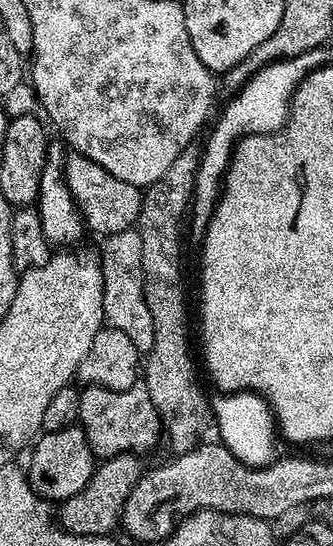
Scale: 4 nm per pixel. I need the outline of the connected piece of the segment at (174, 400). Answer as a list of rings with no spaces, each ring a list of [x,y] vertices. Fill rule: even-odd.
[[[191,146],[185,148],[180,154],[180,158],[176,158],[176,162],[172,162],[172,166],[168,166],[168,170],[164,170],[164,174],[156,182],[152,182],[142,193],[142,213],[138,216],[137,230],[140,238],[144,242],[144,298],[148,302],[148,310],[152,310],[152,326],[154,327],[154,341],[150,347],[150,351],[144,360],[144,386],[150,395],[150,401],[153,402],[155,409],[164,421],[164,436],[170,439],[171,453],[181,454],[184,452],[193,452],[199,443],[202,431],[206,428],[206,419],[211,419],[211,405],[208,403],[208,396],[202,393],[202,384],[198,381],[198,368],[194,365],[194,356],[190,353],[190,312],[186,309],[186,288],[182,285],[182,234],[184,238],[184,221],[188,216],[188,209],[191,207],[191,200],[194,196],[194,179],[197,176],[199,149]]]

